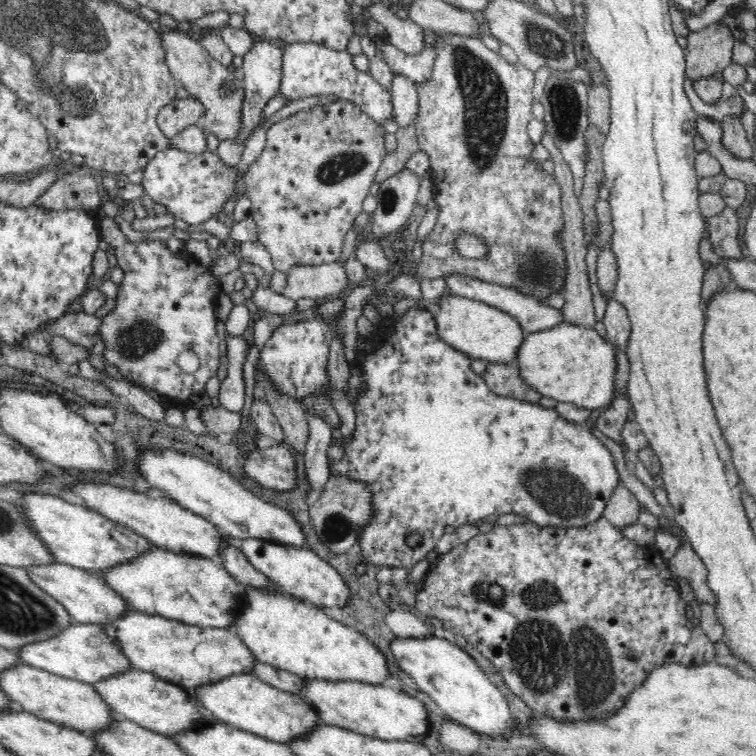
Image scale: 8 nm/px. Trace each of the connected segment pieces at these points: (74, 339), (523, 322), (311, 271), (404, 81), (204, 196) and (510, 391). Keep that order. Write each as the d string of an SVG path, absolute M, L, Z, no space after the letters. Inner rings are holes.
M66 312L64 316L46 322L47 332L52 335L60 335L67 338L71 343L82 345L88 349L88 361L105 373L104 361L104 341L98 335L98 328L102 324L102 319L86 312Z
M450 274L450 276L444 276L444 281L446 281L448 290L452 295L485 302L490 306L510 314L510 316L516 317L518 324L526 334L552 328L563 321L560 309L550 307L549 305L542 305L536 298L524 296L522 293L514 290L514 288L476 280L465 274Z
M340 261L320 266L294 266L286 272L287 285L283 290L283 295L292 300L299 298L324 298L332 294L339 294L348 288L348 275L346 275L345 265Z
M393 75L391 96L394 118L398 126L408 127L415 124L419 111L417 86L404 75Z
M167 148L156 152L148 160L143 172L142 187L146 194L164 204L175 218L180 218L188 224L200 224L220 212L222 204L234 196L234 182L238 174L228 170L217 153L212 153L207 148L204 152L182 152L181 149Z
M488 363L486 372L482 372L482 380L495 395L510 397L521 401L538 403L543 396L526 386L519 378L518 367L515 363Z

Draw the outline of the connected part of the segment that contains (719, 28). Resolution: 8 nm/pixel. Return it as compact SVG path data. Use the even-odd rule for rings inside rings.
M725 19L700 32L689 32L685 50L686 78L695 81L730 66L736 41L732 34Z

